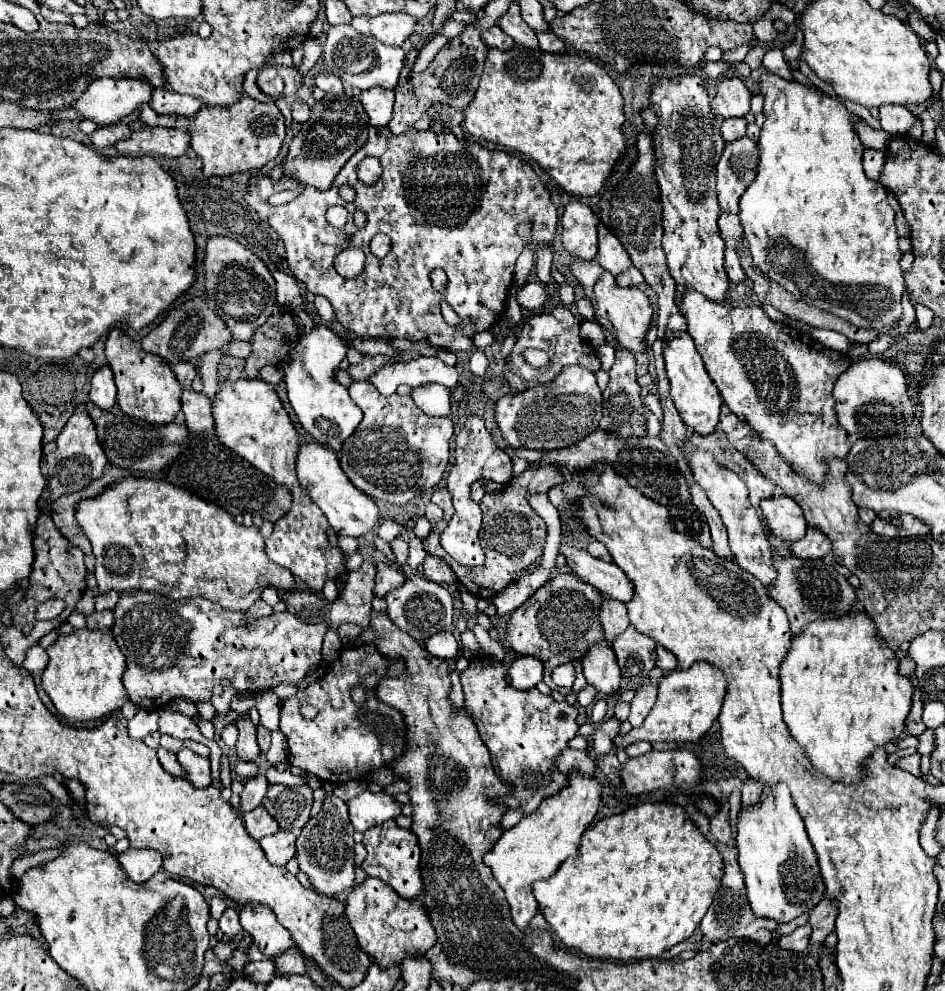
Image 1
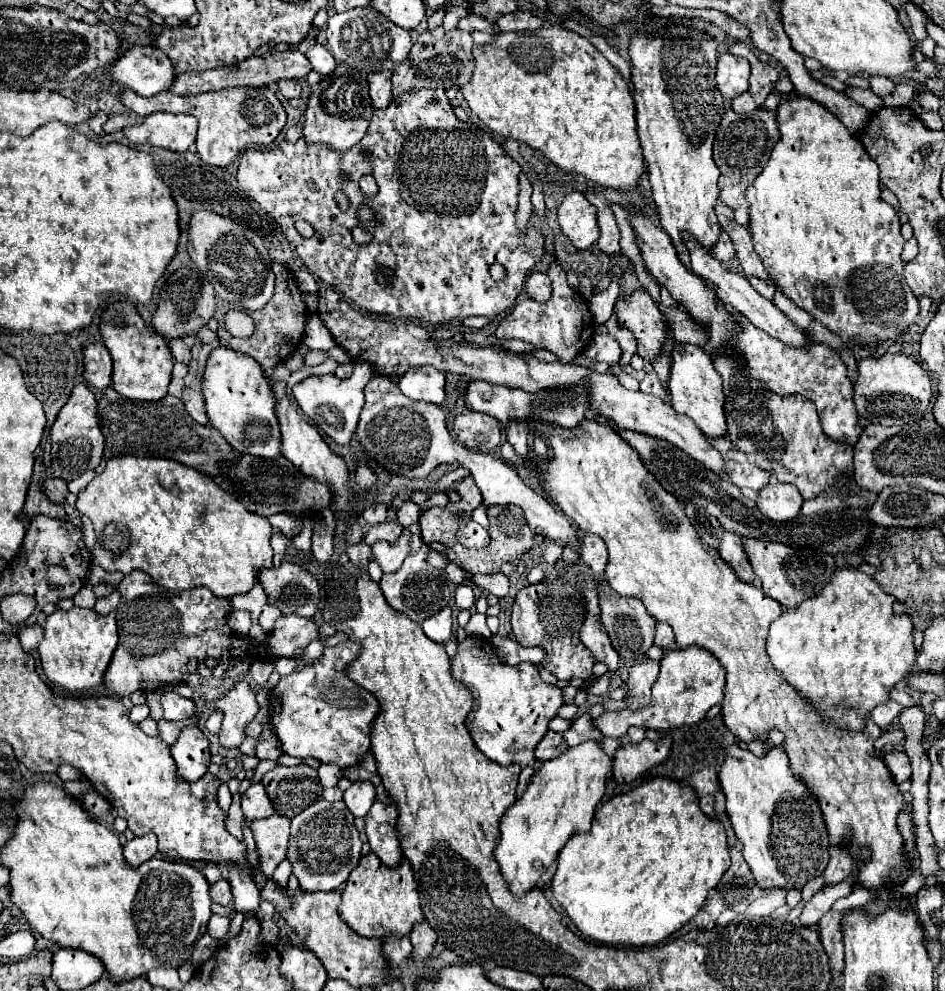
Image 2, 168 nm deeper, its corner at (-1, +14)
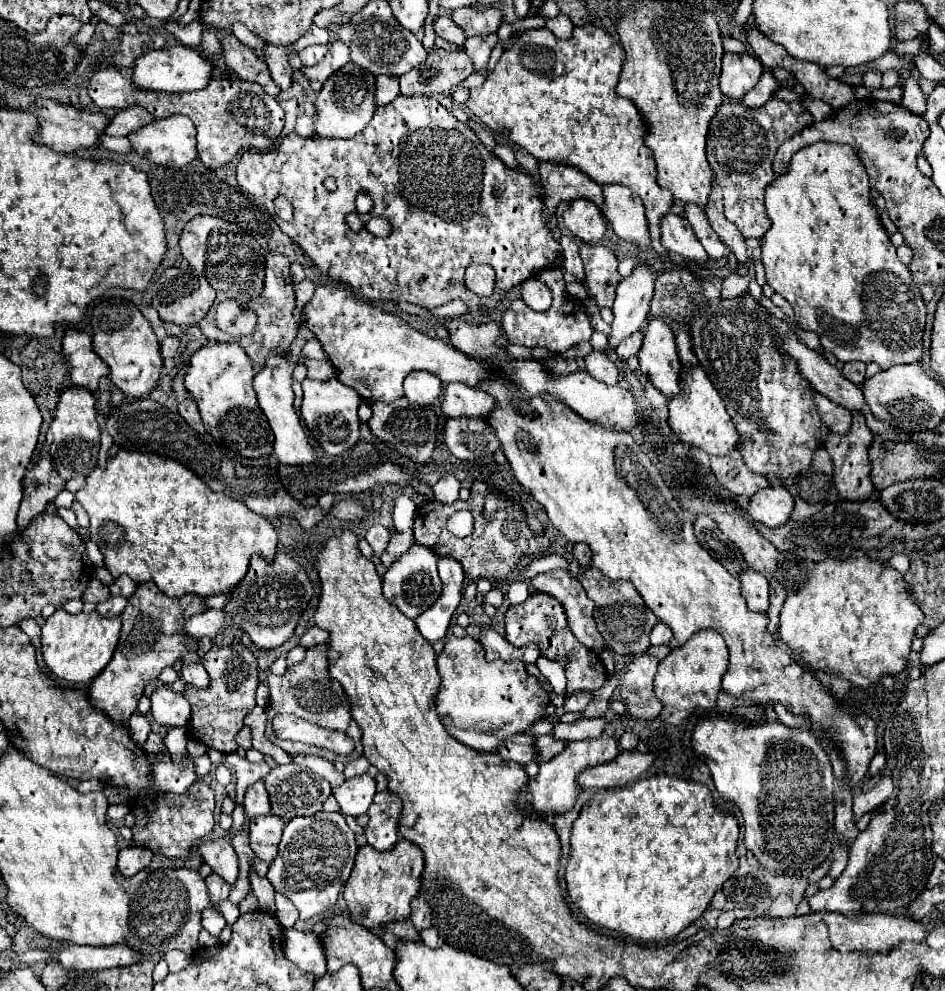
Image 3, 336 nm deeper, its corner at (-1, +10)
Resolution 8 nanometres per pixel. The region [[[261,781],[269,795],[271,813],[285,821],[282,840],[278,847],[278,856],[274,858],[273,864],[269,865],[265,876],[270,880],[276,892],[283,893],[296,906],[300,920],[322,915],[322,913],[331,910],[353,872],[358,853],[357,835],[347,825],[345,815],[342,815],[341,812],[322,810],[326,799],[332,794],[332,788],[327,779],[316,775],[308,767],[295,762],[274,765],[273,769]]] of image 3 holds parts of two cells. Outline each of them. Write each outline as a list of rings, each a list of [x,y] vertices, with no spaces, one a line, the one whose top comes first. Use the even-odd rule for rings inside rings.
[[[295,762],[286,765],[274,765],[273,769],[261,780],[269,795],[271,813],[281,817],[285,823],[294,817],[314,815],[323,809],[323,805],[332,794],[330,782],[316,775],[311,769]]]
[[[320,810],[314,815],[294,817],[284,824],[282,840],[278,847],[278,856],[274,858],[273,864],[269,865],[265,876],[270,880],[276,892],[283,893],[296,906],[300,914],[300,920],[322,915],[322,913],[331,910],[353,872],[358,853],[357,835],[352,832],[344,817],[345,815],[338,811]]]

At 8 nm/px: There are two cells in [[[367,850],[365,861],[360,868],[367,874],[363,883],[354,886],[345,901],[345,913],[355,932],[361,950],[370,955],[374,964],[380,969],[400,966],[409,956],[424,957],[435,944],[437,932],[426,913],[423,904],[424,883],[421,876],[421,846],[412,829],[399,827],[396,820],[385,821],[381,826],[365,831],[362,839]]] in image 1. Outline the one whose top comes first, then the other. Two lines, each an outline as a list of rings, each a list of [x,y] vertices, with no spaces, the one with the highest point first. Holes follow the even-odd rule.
[[[396,820],[385,821],[381,826],[365,831],[362,839],[367,850],[365,861],[360,868],[369,877],[381,879],[393,888],[403,899],[421,899],[424,892],[424,883],[421,876],[421,846],[418,837],[414,836],[412,829],[399,827]]]
[[[369,876],[363,880],[363,883],[354,886],[348,894],[344,905],[347,919],[355,932],[361,950],[370,955],[374,964],[380,969],[400,966],[409,956],[424,957],[437,944],[437,932],[434,931],[433,924],[426,913],[423,899],[403,899],[387,883]]]

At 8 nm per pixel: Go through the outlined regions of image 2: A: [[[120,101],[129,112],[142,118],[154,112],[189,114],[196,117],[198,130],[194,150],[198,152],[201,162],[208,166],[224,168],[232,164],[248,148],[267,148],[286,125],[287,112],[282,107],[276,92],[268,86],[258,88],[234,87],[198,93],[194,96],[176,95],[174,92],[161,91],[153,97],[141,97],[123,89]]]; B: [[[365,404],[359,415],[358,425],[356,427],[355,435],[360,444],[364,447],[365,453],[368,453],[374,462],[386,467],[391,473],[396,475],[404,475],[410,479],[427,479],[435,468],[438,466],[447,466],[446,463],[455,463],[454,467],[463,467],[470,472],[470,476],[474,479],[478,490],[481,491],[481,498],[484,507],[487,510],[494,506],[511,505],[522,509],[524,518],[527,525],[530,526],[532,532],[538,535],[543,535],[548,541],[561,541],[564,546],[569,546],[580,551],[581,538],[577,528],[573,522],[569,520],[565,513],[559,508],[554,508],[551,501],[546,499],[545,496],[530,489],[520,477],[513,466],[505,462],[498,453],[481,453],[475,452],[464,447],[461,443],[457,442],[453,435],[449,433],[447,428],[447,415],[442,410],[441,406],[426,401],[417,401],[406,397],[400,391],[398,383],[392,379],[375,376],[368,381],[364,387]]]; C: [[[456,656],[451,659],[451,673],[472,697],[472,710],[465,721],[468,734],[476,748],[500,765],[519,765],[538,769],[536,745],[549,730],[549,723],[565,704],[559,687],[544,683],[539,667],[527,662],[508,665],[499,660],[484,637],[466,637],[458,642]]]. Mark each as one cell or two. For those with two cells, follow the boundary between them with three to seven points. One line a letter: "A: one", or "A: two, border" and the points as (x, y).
A: one
B: one
C: one

